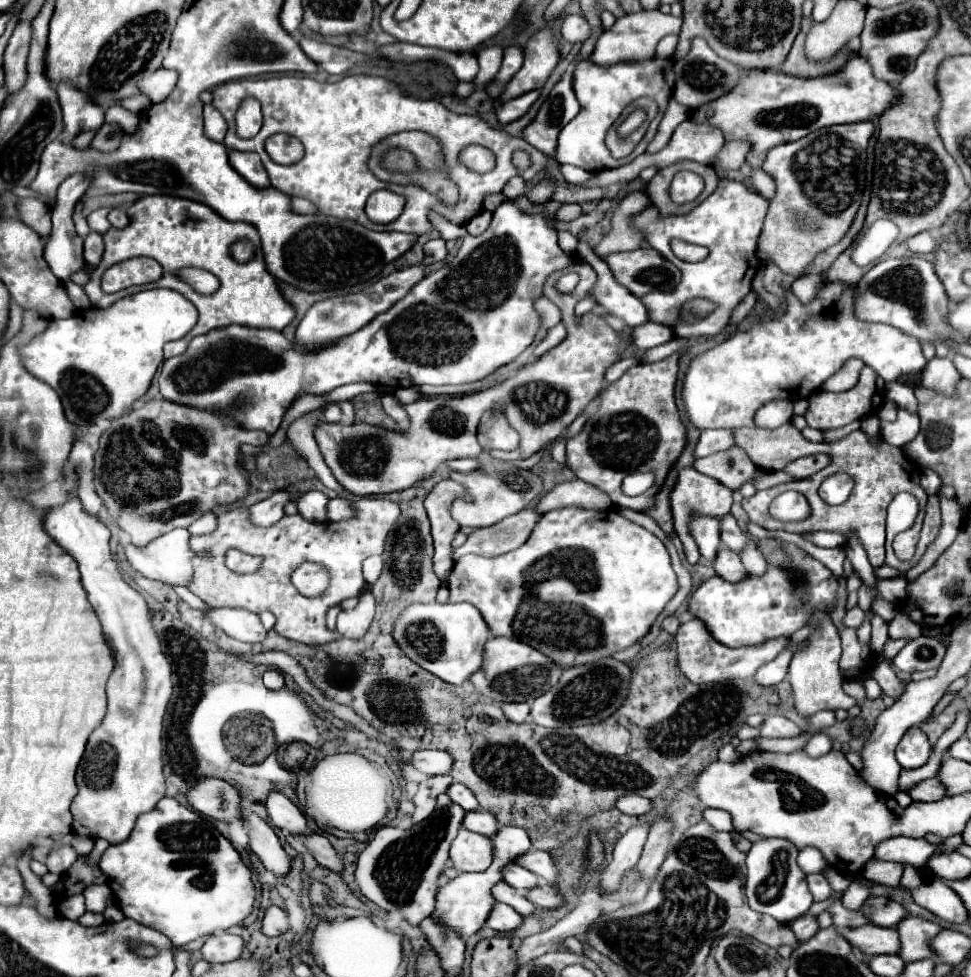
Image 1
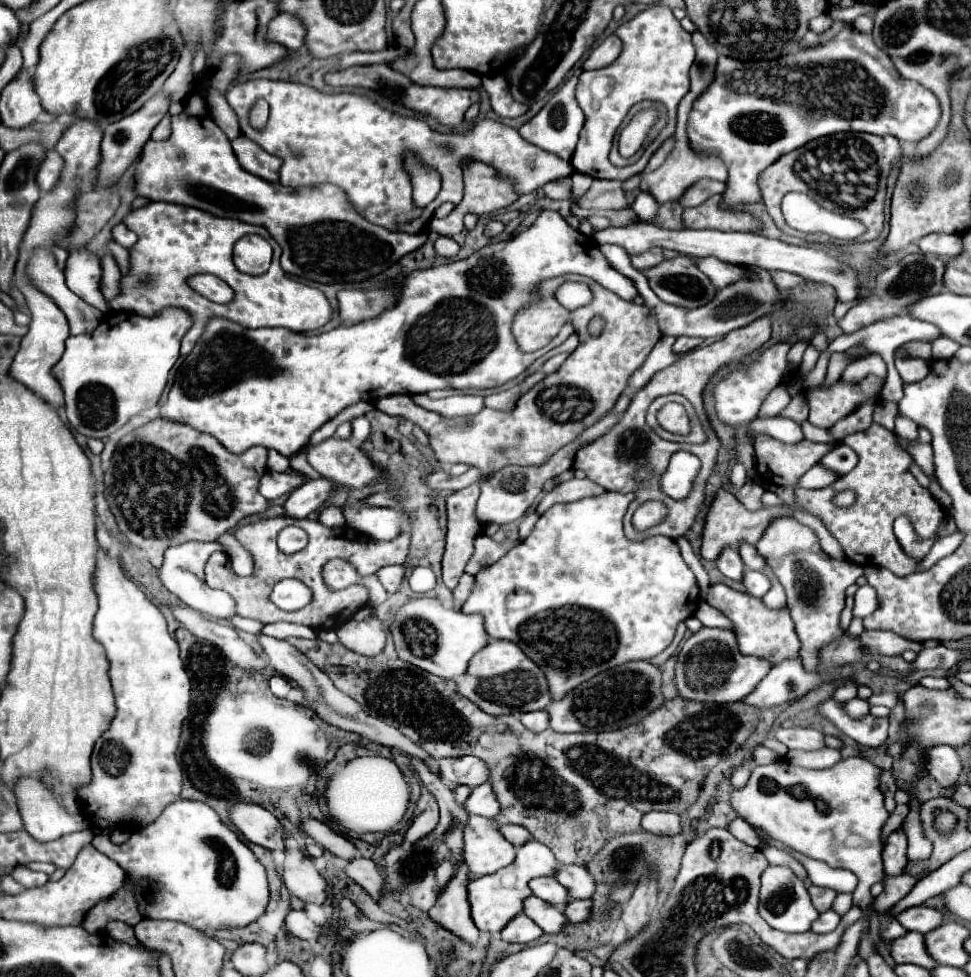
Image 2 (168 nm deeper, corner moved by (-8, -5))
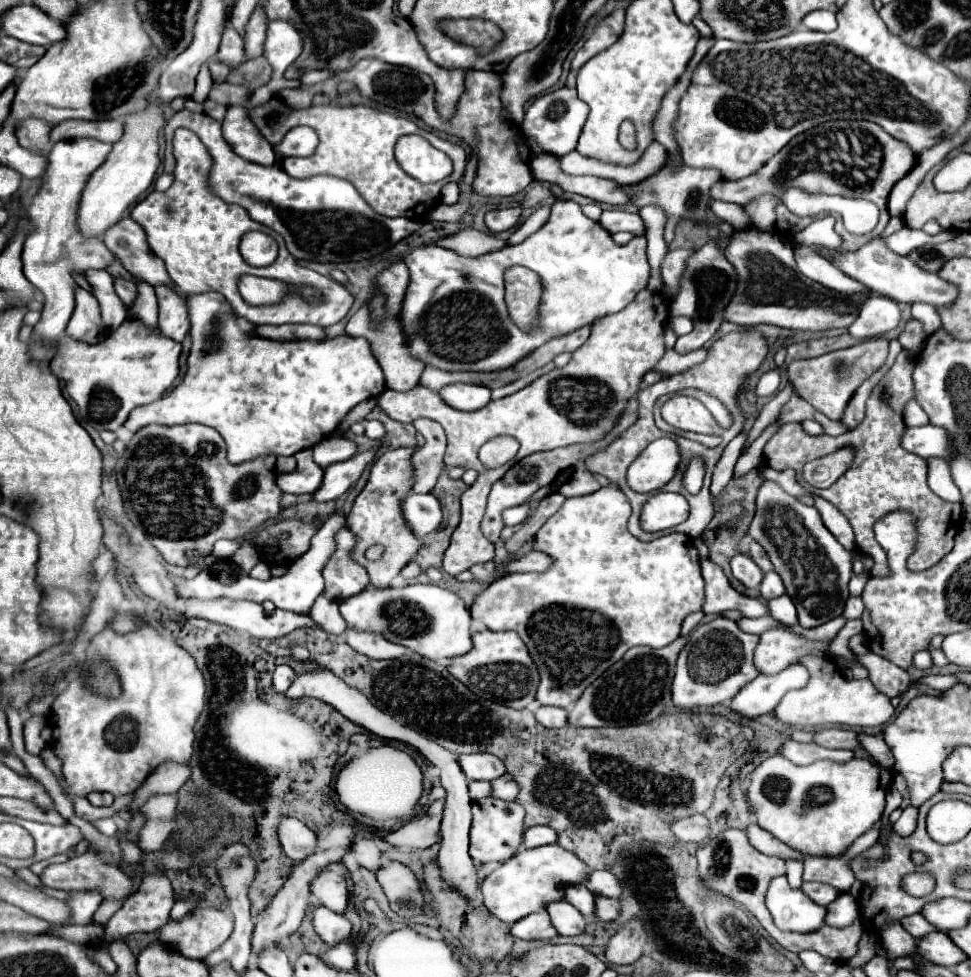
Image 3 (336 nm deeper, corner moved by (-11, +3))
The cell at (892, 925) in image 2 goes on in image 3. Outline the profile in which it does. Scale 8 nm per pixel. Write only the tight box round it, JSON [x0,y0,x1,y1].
[901,914,935,938]

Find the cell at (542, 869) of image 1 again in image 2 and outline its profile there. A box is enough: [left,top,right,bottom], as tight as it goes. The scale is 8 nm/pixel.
[556,866,596,900]

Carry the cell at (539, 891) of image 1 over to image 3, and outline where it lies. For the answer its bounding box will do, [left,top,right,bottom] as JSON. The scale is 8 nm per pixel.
[597,896,619,920]

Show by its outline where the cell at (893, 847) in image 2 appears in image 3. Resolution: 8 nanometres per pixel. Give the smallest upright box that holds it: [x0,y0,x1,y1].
[896,806,917,838]

